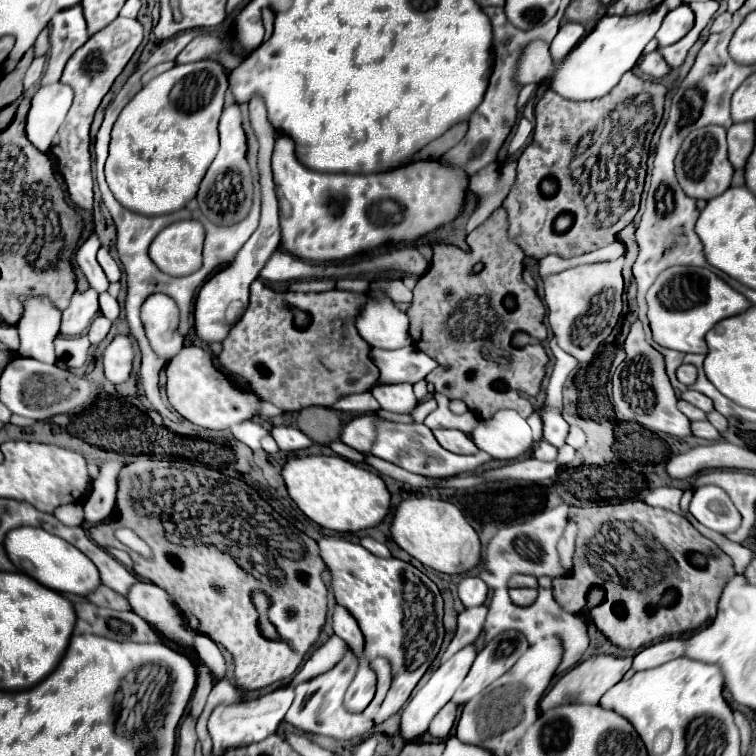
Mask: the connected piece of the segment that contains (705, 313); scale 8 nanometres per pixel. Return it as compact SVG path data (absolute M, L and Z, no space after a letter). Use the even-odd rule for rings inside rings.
M672 266L664 270L650 286L646 302L648 302L648 320L654 342L670 350L694 352L694 354L708 352L704 336L716 322L736 316L752 306L742 294L732 290L712 270L694 268L694 266Z

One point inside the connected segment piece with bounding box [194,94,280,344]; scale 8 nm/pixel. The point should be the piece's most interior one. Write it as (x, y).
(222, 300)

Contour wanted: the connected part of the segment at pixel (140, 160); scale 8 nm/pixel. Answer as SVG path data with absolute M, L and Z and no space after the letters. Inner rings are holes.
M214 60L176 64L146 84L120 112L106 160L106 182L114 198L144 216L184 208L218 152L218 120L228 90L228 74Z

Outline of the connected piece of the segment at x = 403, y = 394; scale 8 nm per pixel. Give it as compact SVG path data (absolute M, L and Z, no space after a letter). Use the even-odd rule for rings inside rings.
M376 384L372 396L380 402L382 410L396 414L410 414L418 404L412 392L412 384Z

